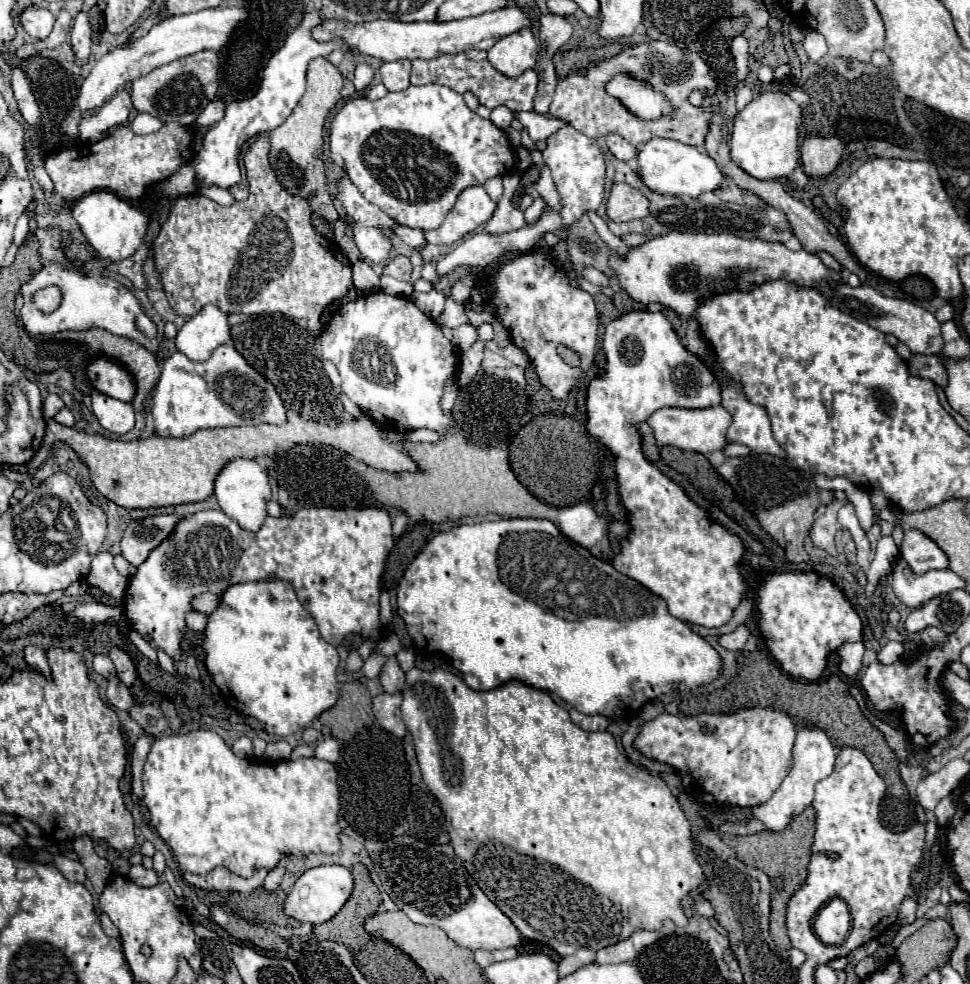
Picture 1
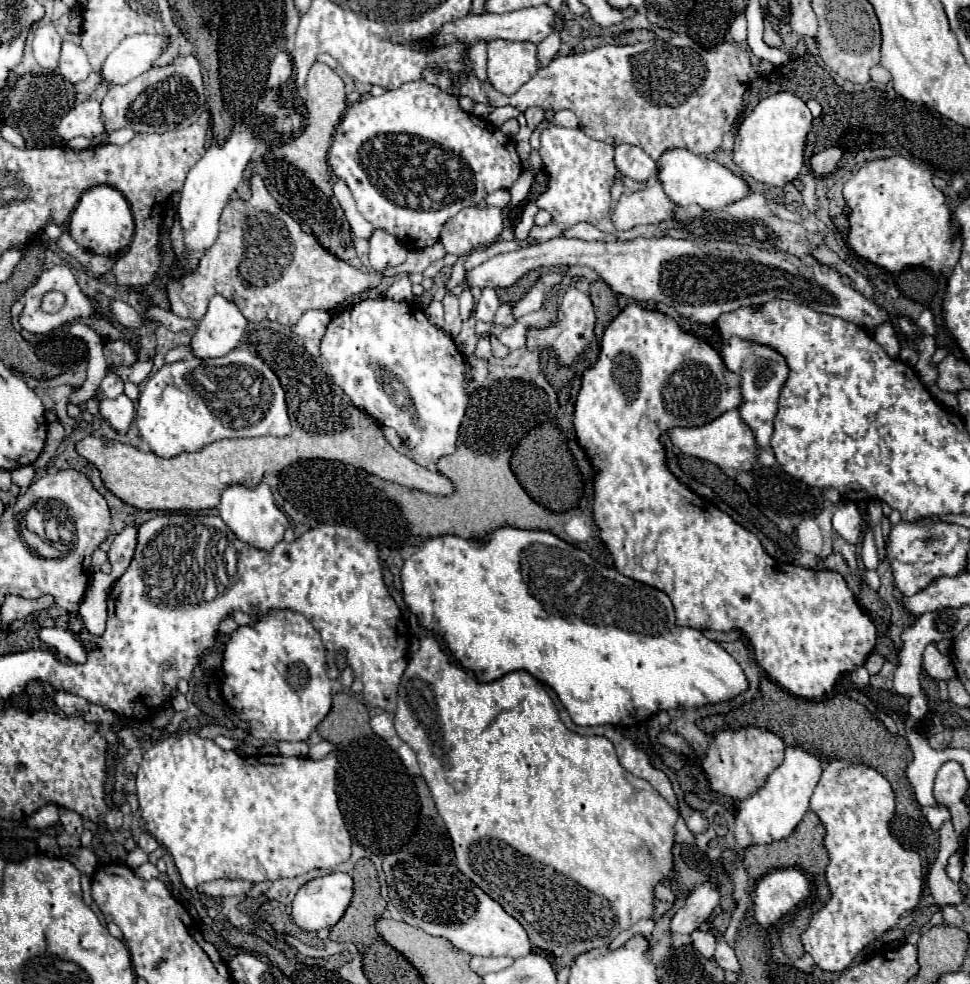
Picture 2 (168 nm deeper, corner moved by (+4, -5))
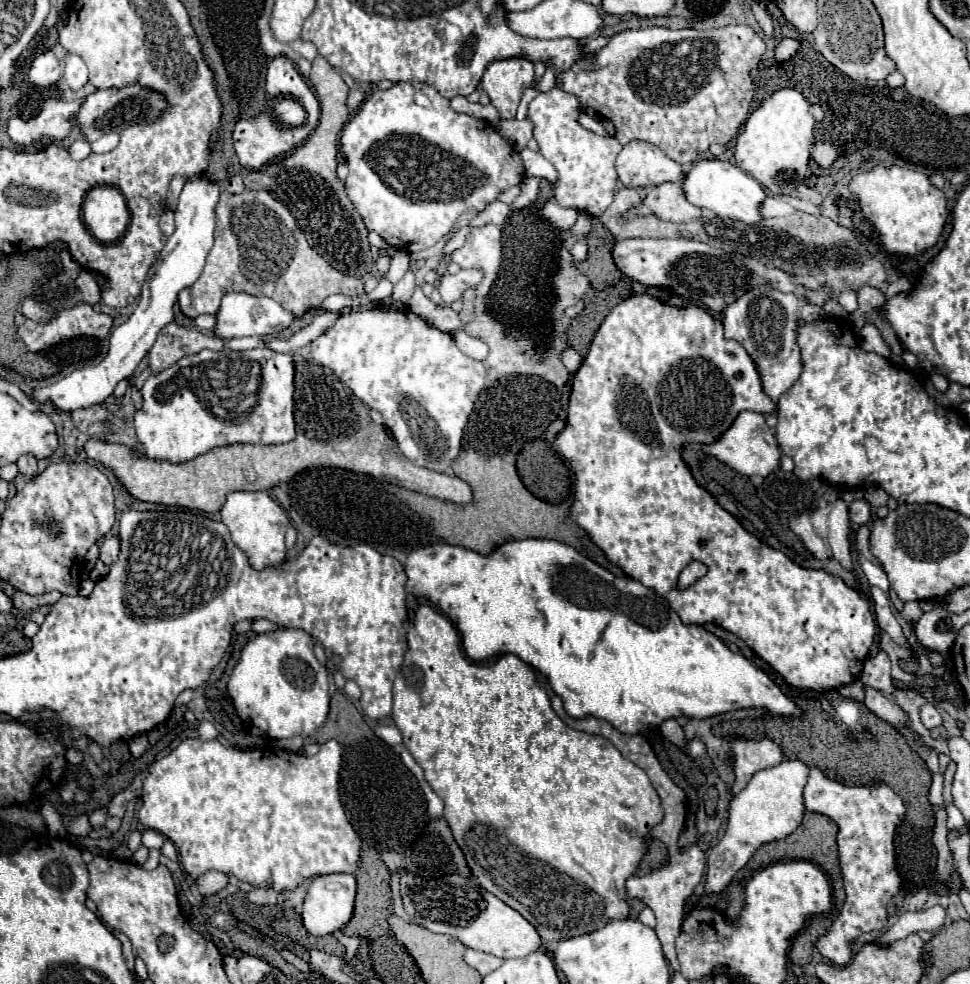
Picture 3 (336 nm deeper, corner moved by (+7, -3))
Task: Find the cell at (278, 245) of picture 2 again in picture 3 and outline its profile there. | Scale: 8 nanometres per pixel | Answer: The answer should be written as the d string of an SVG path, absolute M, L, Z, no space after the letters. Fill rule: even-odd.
M222 191L216 207L216 239L206 259L202 277L178 296L182 313L190 319L202 313L216 313L224 293L250 293L270 297L286 309L296 309L294 317L304 317L326 297L342 293L346 297L364 295L364 279L346 275L328 265L306 241L288 207L268 191L244 191L232 195ZM234 217L234 229L232 229Z

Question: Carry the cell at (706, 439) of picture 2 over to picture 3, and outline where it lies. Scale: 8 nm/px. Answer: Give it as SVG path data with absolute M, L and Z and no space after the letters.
M742 411L734 423L710 445L702 445L704 453L714 455L718 461L730 465L736 473L740 475L760 475L766 477L768 473L772 473L778 467L778 461L782 457L776 439L774 439L774 431L768 429L764 415L762 413L754 413L754 411Z

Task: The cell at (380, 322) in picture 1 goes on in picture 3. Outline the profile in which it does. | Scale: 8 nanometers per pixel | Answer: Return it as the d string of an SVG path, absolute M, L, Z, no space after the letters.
M370 307L342 313L328 331L310 343L310 347L318 365L334 371L362 403L384 417L384 423L404 457L408 457L418 467L440 473L452 465L460 453L464 427L474 409L478 393L484 389L486 377L484 365L464 355L456 347L452 335L438 331L408 307Z

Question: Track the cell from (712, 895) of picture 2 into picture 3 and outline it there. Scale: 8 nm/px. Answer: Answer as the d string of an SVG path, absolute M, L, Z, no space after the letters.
M786 759L774 767L758 771L748 785L730 801L728 827L722 841L708 855L708 871L704 877L704 893L720 893L730 879L748 863L754 851L770 841L788 837L804 817L804 785L808 781L808 767L800 759Z

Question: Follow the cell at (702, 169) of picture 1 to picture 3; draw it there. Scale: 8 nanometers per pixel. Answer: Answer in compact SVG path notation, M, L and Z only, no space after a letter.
M700 159L700 161L696 161L684 173L680 187L684 191L684 197L692 205L696 205L700 209L710 209L718 217L736 219L736 221L742 221L746 225L754 225L754 223L760 221L758 207L766 197L760 183L752 175L740 171L738 167L734 167L728 161L720 161L720 159Z

